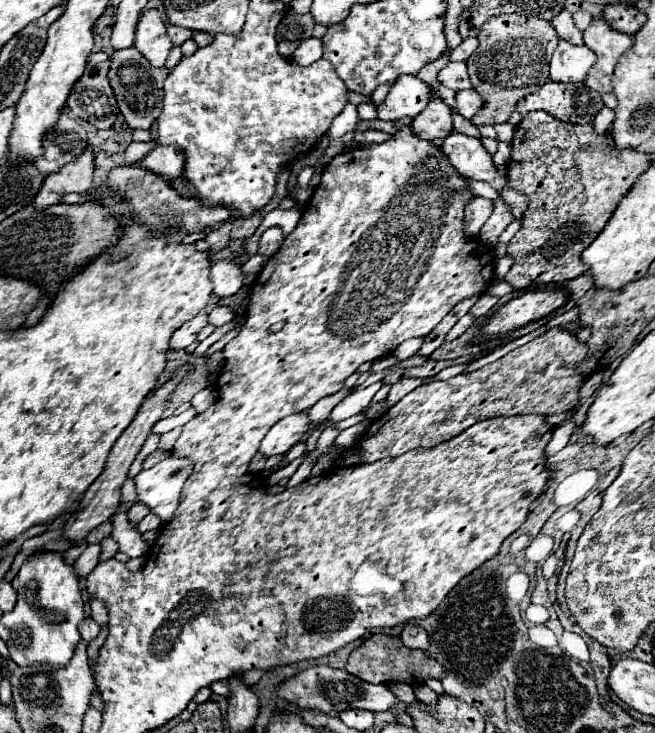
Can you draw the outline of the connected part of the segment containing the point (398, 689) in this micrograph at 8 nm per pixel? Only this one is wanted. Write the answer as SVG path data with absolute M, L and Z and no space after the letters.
M390 683L388 685L390 689L392 689L392 693L402 701L402 703L406 703L406 705L412 705L412 703L418 703L416 701L416 695L414 695L414 691L412 691L412 687L410 685L406 685L406 683Z

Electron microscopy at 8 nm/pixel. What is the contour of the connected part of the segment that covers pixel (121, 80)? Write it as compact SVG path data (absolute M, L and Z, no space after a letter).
M130 47L130 49L118 49L110 55L110 87L114 91L114 95L118 97L118 109L122 111L126 123L134 129L150 129L152 121L158 119L160 111L162 111L162 85L164 79L168 77L168 69L166 67L152 67L150 61L146 61L146 57L142 57L142 53L138 53L138 49Z

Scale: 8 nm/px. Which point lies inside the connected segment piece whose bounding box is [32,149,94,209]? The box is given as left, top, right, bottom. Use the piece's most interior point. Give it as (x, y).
(77, 176)

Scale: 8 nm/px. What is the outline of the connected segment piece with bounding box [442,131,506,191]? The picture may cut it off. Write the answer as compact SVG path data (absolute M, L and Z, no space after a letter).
M452 131L448 137L442 141L442 149L448 155L450 163L462 173L464 177L476 179L476 181L486 181L490 187L500 191L506 185L506 177L502 177L482 145L480 139Z

